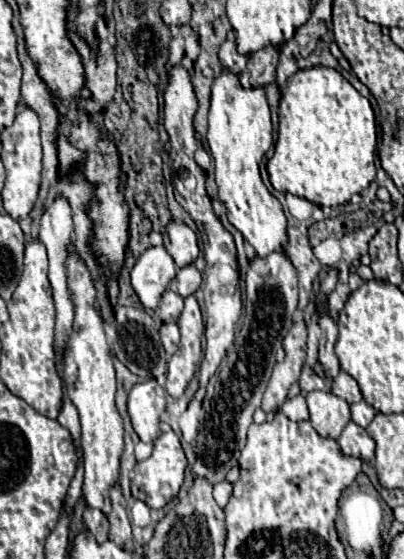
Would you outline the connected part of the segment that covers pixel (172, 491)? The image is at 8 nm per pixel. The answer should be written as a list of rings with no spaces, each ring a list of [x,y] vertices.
[[[175,431],[161,433],[155,439],[155,449],[153,449],[151,457],[145,461],[139,461],[133,469],[133,473],[135,473],[131,479],[133,497],[145,501],[153,509],[161,509],[167,501],[171,501],[179,493],[179,489],[183,485],[185,467],[187,467],[187,459],[183,455],[183,449],[181,449],[181,443],[179,443],[179,437],[175,435]]]

